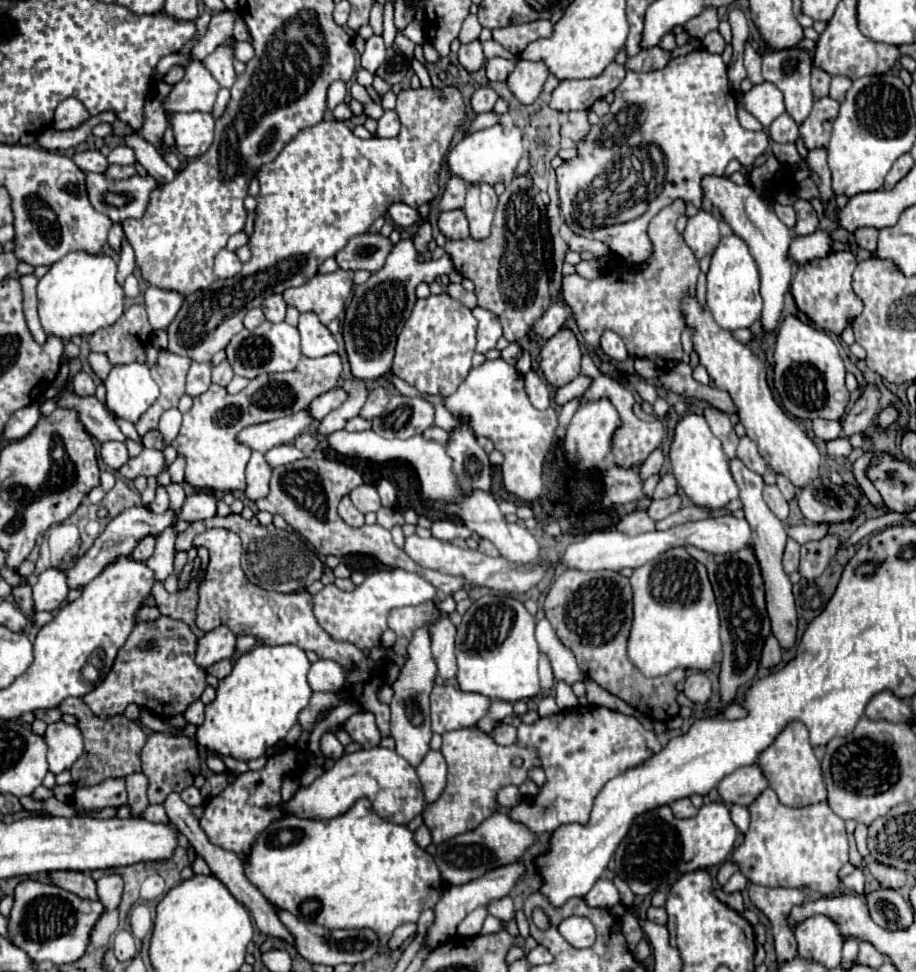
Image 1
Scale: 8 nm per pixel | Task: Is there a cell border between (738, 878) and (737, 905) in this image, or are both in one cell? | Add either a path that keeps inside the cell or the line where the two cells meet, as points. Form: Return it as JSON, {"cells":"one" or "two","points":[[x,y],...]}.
{"cells":"two","points":[[722,887],[722,889],[726,893],[743,893]]}

